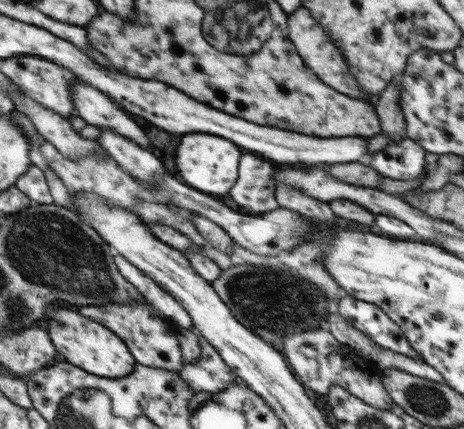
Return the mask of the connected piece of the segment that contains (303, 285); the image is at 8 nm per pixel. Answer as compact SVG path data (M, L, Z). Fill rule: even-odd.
M236 262L229 268L223 268L219 276L209 283L242 325L246 325L257 336L260 336L261 340L273 342L273 344L280 344L275 340L284 342L284 338L289 338L298 332L324 326L324 322L328 318L328 311L331 309L328 298L315 284L297 276L296 273L289 272L287 268L269 268L269 266L264 265Z

